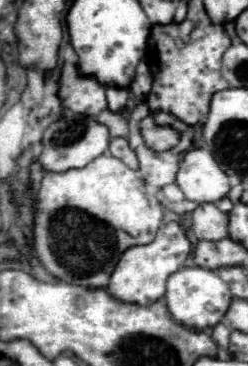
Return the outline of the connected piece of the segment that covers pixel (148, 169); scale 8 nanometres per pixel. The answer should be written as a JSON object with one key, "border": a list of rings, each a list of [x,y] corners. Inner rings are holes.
{"border":[[[141,102],[135,106],[135,110],[129,116],[129,146],[135,150],[137,160],[139,160],[139,172],[143,176],[143,180],[151,186],[165,186],[171,184],[175,180],[175,172],[179,170],[179,160],[183,156],[183,152],[191,146],[193,140],[193,128],[183,124],[181,120],[175,120],[169,114],[157,112],[153,114],[155,124],[163,124],[163,126],[171,126],[173,130],[177,130],[181,134],[181,140],[177,146],[173,146],[171,150],[165,152],[151,152],[147,148],[147,144],[143,142],[141,130],[139,130],[139,122],[141,118],[145,118],[145,114],[151,114],[147,104]]]}

